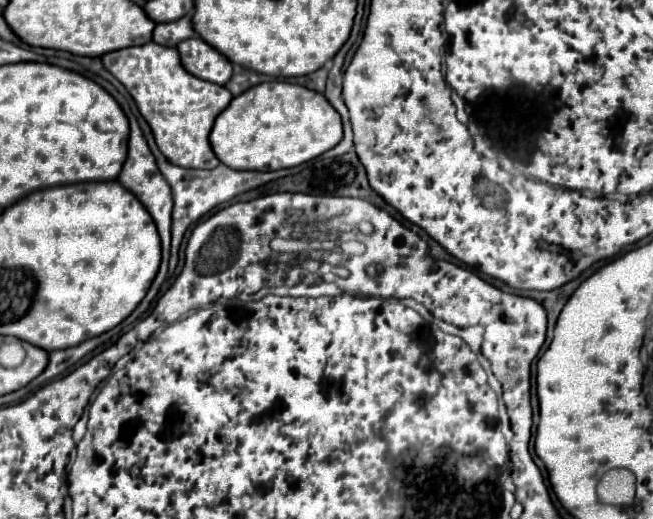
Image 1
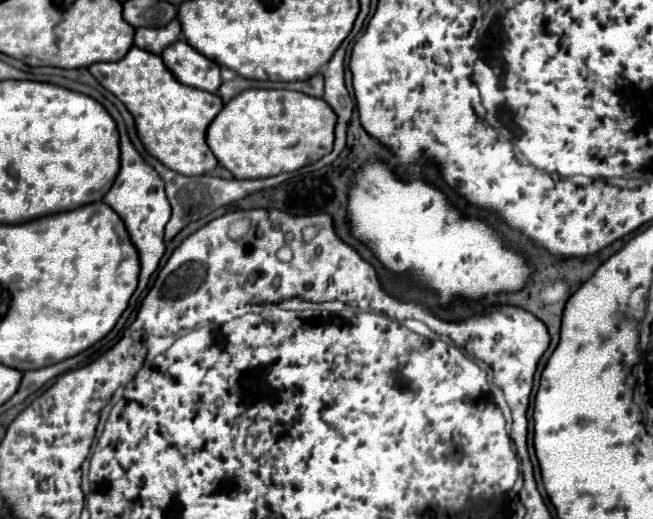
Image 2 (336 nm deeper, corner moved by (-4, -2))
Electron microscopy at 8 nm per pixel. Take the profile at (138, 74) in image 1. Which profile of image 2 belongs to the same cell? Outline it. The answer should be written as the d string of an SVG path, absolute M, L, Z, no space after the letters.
M133 46L123 60L93 64L89 72L127 106L147 152L167 168L185 176L197 176L217 166L217 158L205 142L207 126L223 108L223 100L217 94L181 84L169 68L165 68L161 56L137 46Z

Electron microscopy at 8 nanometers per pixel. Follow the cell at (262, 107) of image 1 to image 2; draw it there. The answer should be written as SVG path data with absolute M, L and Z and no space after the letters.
M253 88L223 106L207 130L207 144L235 178L269 178L299 170L329 154L333 150L335 124L335 112L321 98L291 90Z

